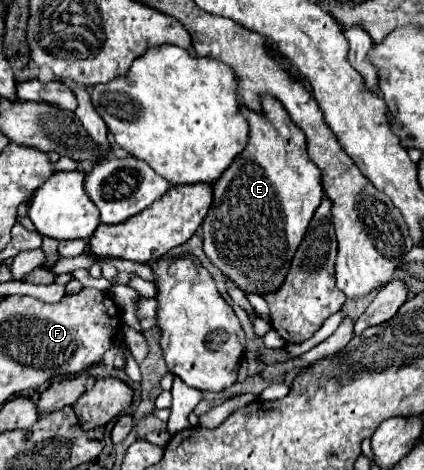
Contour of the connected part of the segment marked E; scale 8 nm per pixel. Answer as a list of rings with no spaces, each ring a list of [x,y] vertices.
[[[264,95],[260,103],[262,103],[260,113],[244,105],[240,109],[250,127],[248,143],[234,157],[232,165],[224,171],[224,175],[214,183],[214,203],[202,223],[202,231],[204,231],[204,253],[212,261],[212,265],[246,295],[256,293],[264,297],[282,287],[290,263],[294,259],[294,253],[300,247],[306,229],[310,225],[310,219],[316,207],[320,205],[324,193],[322,193],[320,169],[308,157],[306,137],[302,129],[292,123],[284,105],[274,97]]]

